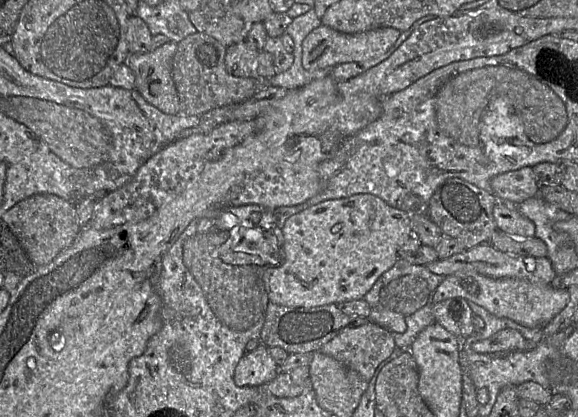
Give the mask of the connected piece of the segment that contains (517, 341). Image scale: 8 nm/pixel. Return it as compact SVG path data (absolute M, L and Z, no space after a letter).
M506 328L487 339L474 342L471 348L477 353L510 353L529 350L538 344L524 338L517 330Z

